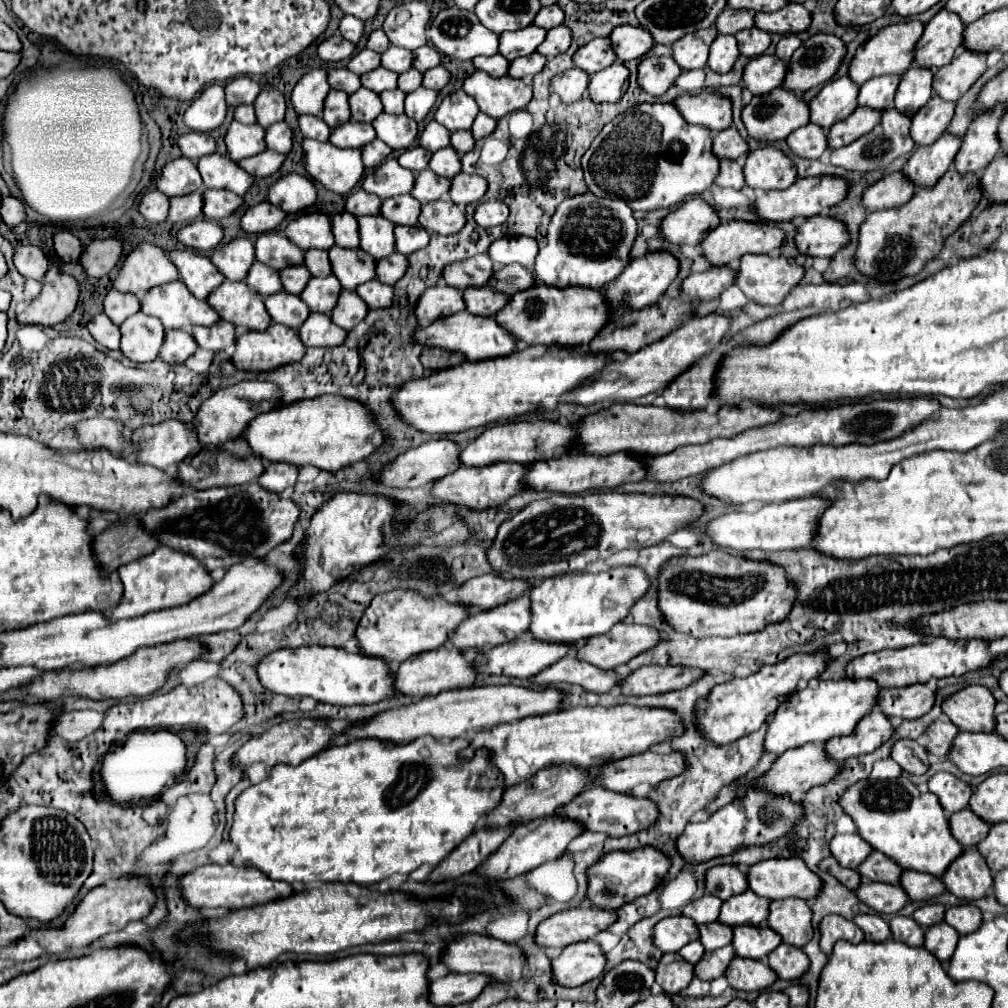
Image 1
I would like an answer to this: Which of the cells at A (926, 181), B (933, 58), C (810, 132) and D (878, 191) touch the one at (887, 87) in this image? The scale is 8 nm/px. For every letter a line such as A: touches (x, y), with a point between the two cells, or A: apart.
A: apart
B: apart
C: apart
D: apart

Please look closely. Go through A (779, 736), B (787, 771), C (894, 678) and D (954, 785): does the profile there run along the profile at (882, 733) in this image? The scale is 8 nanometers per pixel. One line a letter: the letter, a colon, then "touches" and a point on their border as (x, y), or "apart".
A: touches (854, 728)
B: touches (828, 756)
C: apart
D: apart

